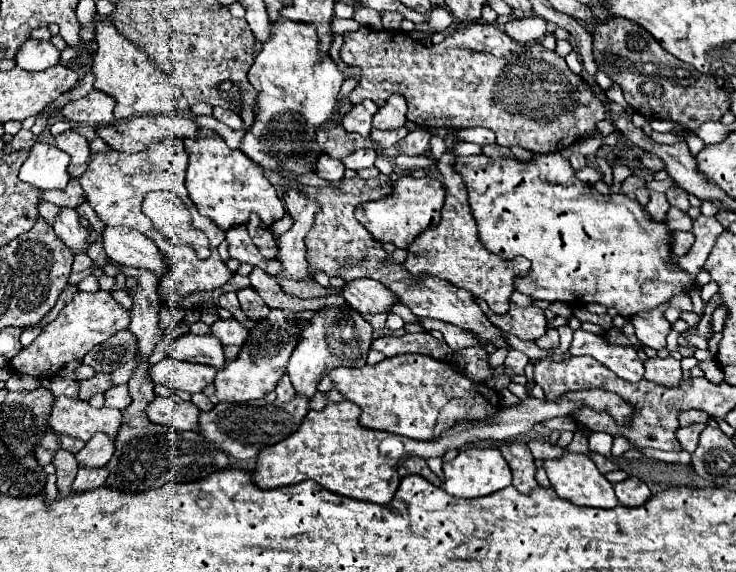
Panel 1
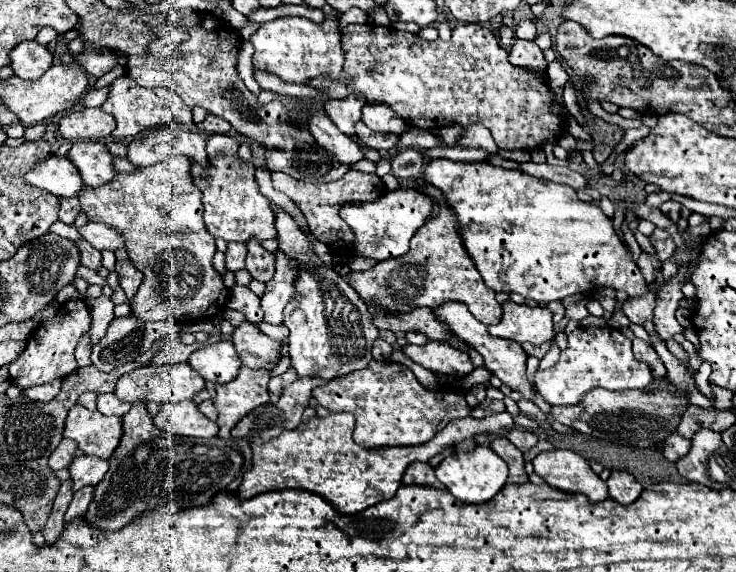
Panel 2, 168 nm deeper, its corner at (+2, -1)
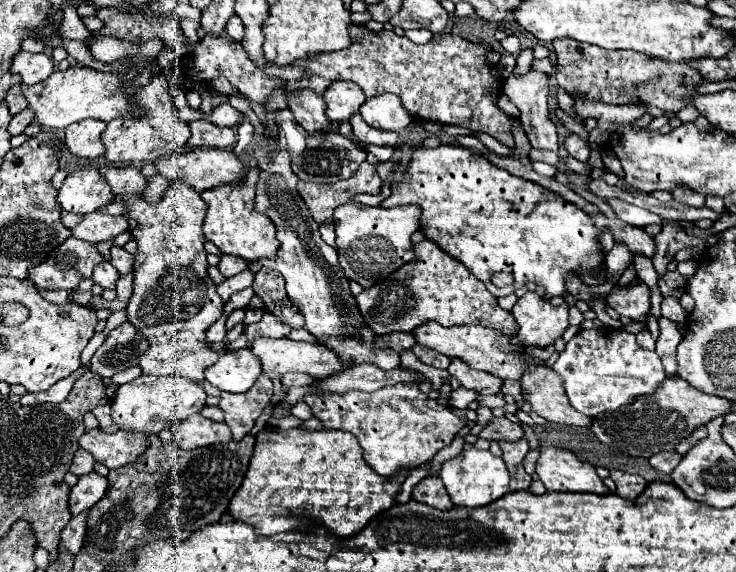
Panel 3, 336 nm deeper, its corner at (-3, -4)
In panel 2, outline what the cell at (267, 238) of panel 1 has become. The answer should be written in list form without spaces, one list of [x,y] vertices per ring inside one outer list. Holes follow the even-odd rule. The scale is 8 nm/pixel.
[[[251,241],[247,243],[247,271],[251,273],[253,279],[261,281],[261,283],[267,283],[271,281],[271,277],[275,275],[275,255],[273,253],[267,253],[259,241]]]

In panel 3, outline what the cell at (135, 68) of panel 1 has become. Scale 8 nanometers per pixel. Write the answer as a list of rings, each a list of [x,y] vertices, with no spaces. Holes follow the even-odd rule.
[[[156,76],[150,80],[150,84],[138,88],[136,94],[132,96],[132,102],[140,114],[136,114],[132,118],[116,118],[116,120],[108,122],[108,126],[102,134],[102,142],[106,146],[104,158],[108,162],[130,164],[130,166],[150,164],[162,156],[174,154],[176,150],[184,148],[184,144],[188,142],[188,136],[190,136],[188,122],[182,122],[178,118],[178,112],[174,108],[174,102],[172,102],[164,76]]]

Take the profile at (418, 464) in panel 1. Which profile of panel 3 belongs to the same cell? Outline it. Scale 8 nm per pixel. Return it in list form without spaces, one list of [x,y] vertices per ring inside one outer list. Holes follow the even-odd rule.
[[[424,476],[412,490],[412,498],[424,502],[428,506],[448,510],[452,508],[452,500],[448,500],[448,492],[444,492],[444,484],[440,484],[438,476]]]

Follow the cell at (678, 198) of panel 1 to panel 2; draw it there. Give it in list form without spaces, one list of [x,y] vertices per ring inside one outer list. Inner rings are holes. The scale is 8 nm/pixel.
[[[667,201],[667,203],[663,203],[659,209],[661,209],[661,213],[667,215],[671,221],[675,221],[675,223],[679,221],[679,211],[681,211],[681,205],[679,205],[679,203]]]

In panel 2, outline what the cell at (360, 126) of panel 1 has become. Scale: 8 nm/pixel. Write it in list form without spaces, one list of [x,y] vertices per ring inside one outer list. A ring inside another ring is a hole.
[[[351,93],[345,99],[327,99],[325,101],[325,113],[329,111],[331,121],[339,127],[341,133],[353,137],[355,133],[355,121],[361,119],[361,109],[367,101],[363,101],[361,93]]]

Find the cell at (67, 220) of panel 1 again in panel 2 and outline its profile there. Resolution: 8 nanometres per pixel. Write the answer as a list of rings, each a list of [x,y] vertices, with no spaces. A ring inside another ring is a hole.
[[[83,239],[77,241],[77,243],[79,243],[79,247],[81,247],[81,263],[83,263],[85,267],[97,271],[97,269],[101,267],[101,253],[99,253],[95,247],[87,245],[87,241],[83,241]]]

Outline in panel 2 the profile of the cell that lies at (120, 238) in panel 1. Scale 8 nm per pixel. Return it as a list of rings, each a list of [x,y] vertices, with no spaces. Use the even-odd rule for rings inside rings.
[[[89,221],[85,227],[79,229],[79,233],[81,233],[83,239],[87,239],[99,251],[103,251],[103,249],[111,249],[111,251],[125,249],[123,237],[115,229],[111,229],[109,225]]]

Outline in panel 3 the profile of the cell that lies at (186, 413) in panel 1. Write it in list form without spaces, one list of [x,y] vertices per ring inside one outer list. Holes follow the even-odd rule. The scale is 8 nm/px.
[[[200,414],[190,416],[188,420],[182,420],[174,428],[174,442],[182,450],[194,450],[210,444],[226,444],[230,440],[232,440],[230,428],[224,422],[220,424]]]

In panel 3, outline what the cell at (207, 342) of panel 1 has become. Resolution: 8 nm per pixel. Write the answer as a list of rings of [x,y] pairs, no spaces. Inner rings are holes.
[[[250,348],[228,350],[220,356],[212,368],[208,368],[206,380],[220,388],[222,392],[246,392],[262,374],[260,360],[252,354]]]

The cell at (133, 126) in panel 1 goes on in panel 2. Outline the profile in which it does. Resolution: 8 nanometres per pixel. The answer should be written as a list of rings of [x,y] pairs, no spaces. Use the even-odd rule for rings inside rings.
[[[181,125],[155,129],[141,137],[139,141],[129,141],[127,149],[129,149],[127,157],[135,167],[149,167],[177,155],[185,155],[199,163],[201,167],[207,167],[209,163],[205,151],[205,137]]]

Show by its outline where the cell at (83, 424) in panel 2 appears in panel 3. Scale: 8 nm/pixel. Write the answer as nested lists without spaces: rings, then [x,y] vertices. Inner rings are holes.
[[[94,428],[84,432],[78,444],[88,450],[96,462],[102,462],[110,470],[134,462],[146,450],[146,438],[142,432],[124,430],[108,434],[100,428]]]

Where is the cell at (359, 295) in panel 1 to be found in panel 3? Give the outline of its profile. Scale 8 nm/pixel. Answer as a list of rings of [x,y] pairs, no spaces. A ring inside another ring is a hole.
[[[428,320],[428,324],[422,324],[420,328],[412,330],[412,336],[416,338],[418,344],[432,348],[440,354],[452,356],[452,358],[462,358],[476,370],[486,370],[498,378],[512,378],[520,380],[524,372],[524,362],[516,352],[522,352],[522,344],[512,344],[508,336],[502,336],[500,332],[494,332],[490,328],[478,326],[478,324],[462,324],[462,326],[450,326],[444,328],[442,324],[436,324],[436,320]]]

